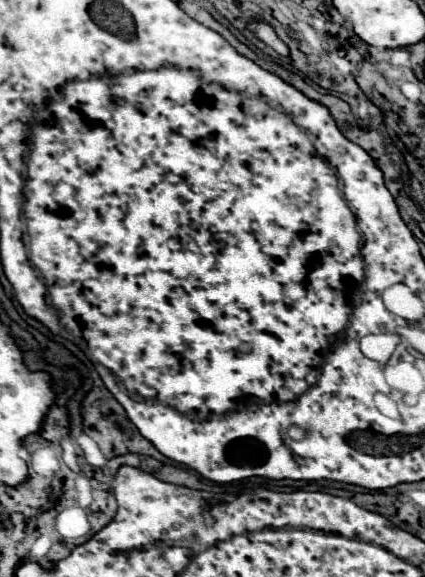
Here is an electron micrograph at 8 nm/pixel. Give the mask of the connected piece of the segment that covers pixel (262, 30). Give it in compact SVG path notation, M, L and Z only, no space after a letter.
M249 22L249 26L251 26L253 32L257 34L257 38L261 38L261 40L263 40L267 46L271 46L275 52L279 52L281 56L287 56L287 54L289 54L287 46L277 38L277 34L273 32L271 26L267 26L265 22Z

